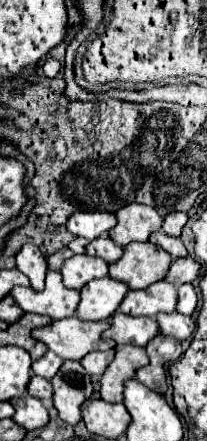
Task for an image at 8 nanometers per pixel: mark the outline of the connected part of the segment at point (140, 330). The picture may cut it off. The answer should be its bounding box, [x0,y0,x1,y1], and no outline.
[104,312,158,346]

